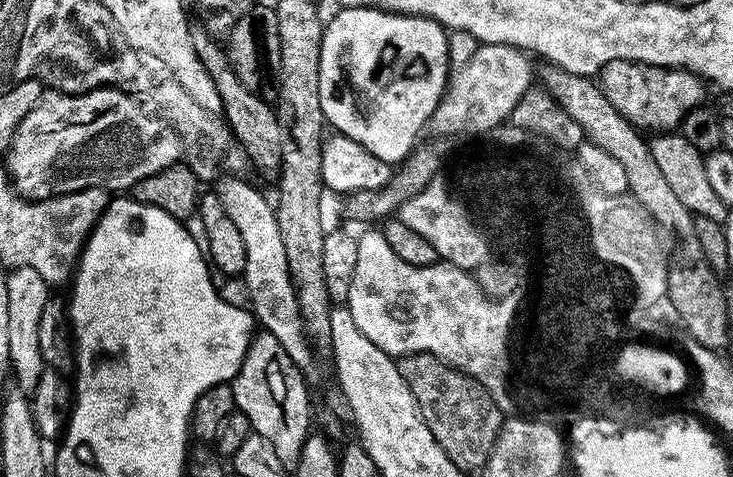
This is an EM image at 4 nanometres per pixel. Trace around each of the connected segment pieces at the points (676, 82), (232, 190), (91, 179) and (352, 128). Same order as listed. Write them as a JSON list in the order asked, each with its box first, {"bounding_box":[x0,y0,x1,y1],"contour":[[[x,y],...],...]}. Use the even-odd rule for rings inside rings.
[{"bounding_box":[600,61,706,134],"contour":[[[634,61],[610,62],[600,75],[600,85],[607,96],[607,100],[615,109],[619,110],[627,120],[638,128],[650,128],[653,132],[668,134],[677,131],[684,122],[685,117],[695,108],[701,107],[706,101],[706,90],[703,80],[697,73],[678,68],[656,67],[636,63]]]},{"bounding_box":[218,178,316,370],"contour":[[[228,178],[219,185],[218,195],[226,206],[226,214],[230,214],[235,226],[242,233],[246,241],[247,270],[244,273],[243,283],[248,283],[248,292],[252,295],[251,311],[258,319],[263,331],[269,332],[278,342],[282,342],[286,354],[294,358],[294,362],[302,370],[315,362],[316,356],[312,353],[313,341],[305,331],[303,314],[300,312],[297,290],[292,284],[289,271],[286,244],[278,224],[275,205],[268,202],[261,192],[244,178]]]},{"bounding_box":[6,86,184,202],"contour":[[[103,86],[79,96],[65,96],[59,90],[49,91],[12,139],[12,147],[6,153],[6,167],[17,192],[39,202],[69,196],[87,188],[131,191],[146,178],[181,163],[184,157],[184,145],[177,130],[150,113],[127,91]]]},{"bounding_box":[321,8,454,166],"contour":[[[346,8],[336,13],[338,14],[332,21],[330,19],[327,21],[321,50],[321,98],[322,110],[325,112],[327,123],[332,128],[336,127],[333,129],[339,135],[366,146],[366,150],[370,150],[370,154],[374,154],[379,160],[393,166],[399,166],[418,147],[419,136],[423,134],[424,127],[428,128],[431,125],[432,116],[438,110],[444,100],[445,93],[449,90],[450,77],[453,75],[454,67],[451,48],[448,45],[448,32],[438,21],[422,16],[397,15],[394,12],[378,8]]]}]

